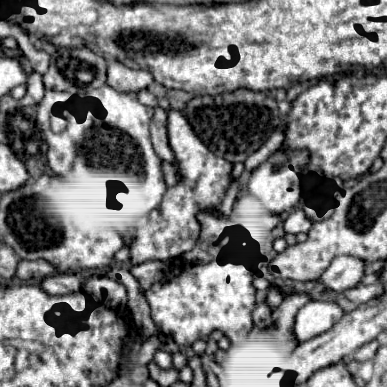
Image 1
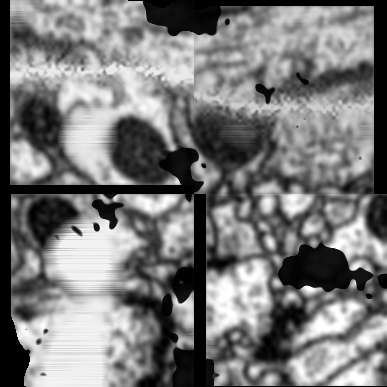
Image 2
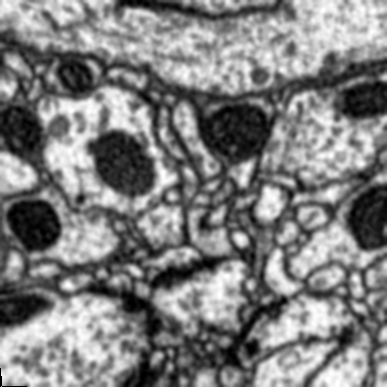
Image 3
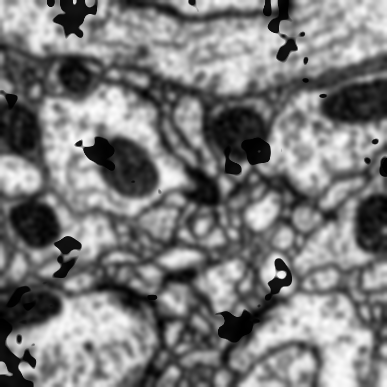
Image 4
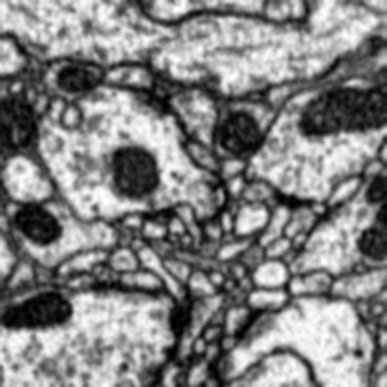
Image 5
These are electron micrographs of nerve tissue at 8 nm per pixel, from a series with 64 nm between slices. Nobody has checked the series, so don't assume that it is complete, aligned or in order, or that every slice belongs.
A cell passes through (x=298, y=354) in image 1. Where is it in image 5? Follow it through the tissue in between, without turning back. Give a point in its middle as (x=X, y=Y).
(x=285, y=377)

